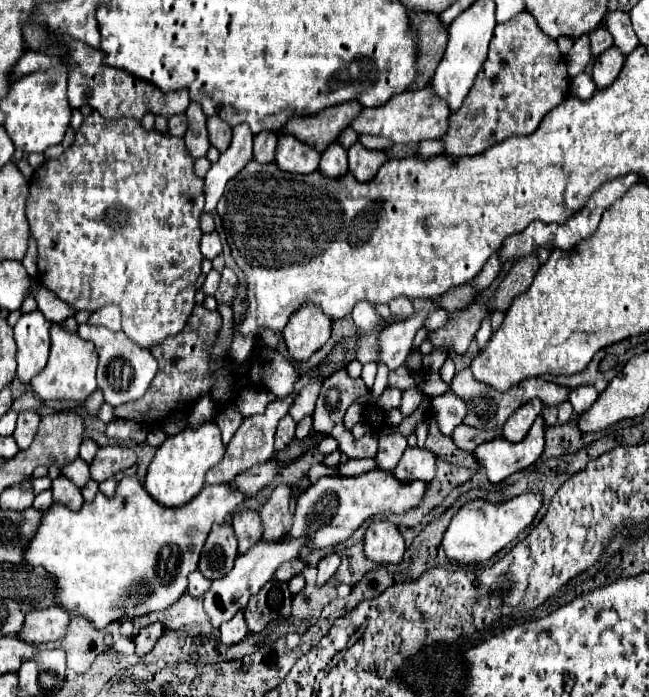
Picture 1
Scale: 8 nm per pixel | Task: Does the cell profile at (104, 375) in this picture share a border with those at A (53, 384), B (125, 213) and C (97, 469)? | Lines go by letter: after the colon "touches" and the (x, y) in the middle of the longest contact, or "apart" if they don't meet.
A: touches (97, 355)
B: touches (134, 341)
C: apart

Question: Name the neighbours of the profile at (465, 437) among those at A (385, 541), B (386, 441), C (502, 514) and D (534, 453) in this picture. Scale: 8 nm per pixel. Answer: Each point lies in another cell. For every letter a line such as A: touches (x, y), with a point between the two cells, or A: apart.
A: apart
B: apart
C: apart
D: touches (485, 441)

